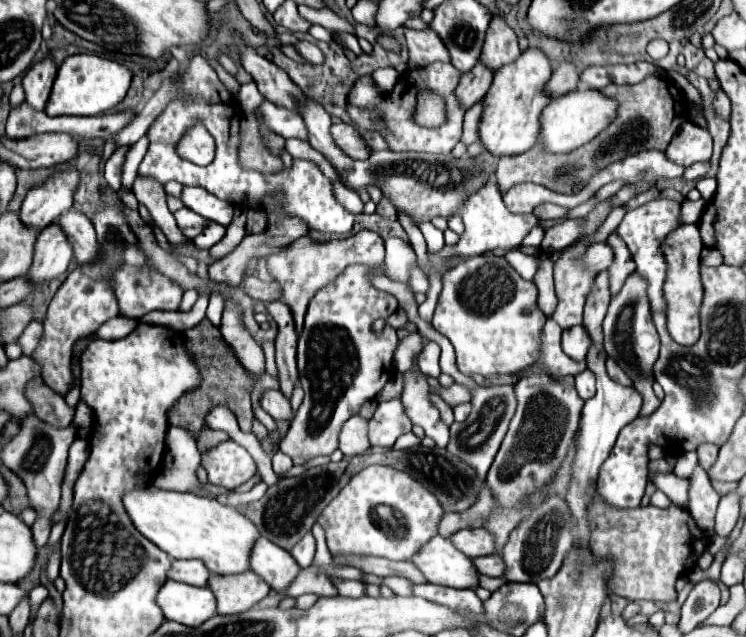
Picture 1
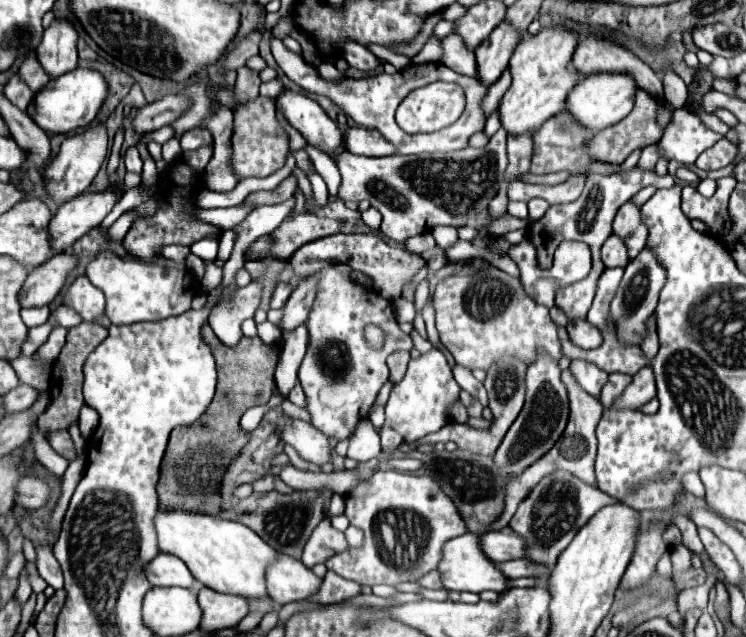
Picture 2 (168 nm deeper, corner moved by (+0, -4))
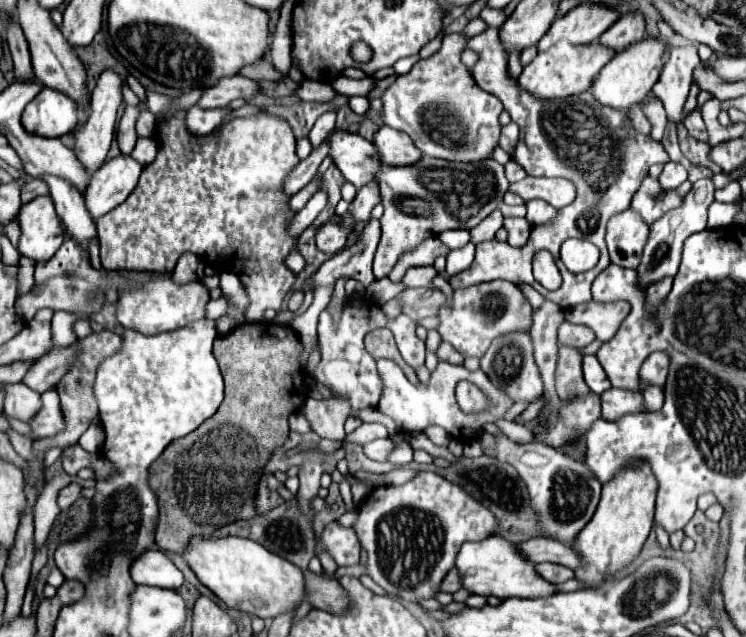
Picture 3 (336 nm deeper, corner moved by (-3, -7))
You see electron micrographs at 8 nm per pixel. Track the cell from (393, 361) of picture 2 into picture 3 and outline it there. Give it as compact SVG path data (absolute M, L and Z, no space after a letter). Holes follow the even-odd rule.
M375 329L375 331L371 331L371 333L365 337L365 347L367 347L367 351L369 351L375 359L387 357L387 359L395 361L395 363L403 369L405 377L407 377L411 383L417 383L417 381L419 381L417 375L415 375L415 369L409 367L409 365L403 361L403 357L399 355L399 349L397 349L397 345L395 345L395 339L393 339L391 331L387 331L387 329Z

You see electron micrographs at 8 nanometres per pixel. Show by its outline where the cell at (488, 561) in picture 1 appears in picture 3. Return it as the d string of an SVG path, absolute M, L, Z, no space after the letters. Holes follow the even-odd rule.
M539 563L535 565L535 569L549 583L563 583L567 579L573 579L573 569L557 565L557 563Z

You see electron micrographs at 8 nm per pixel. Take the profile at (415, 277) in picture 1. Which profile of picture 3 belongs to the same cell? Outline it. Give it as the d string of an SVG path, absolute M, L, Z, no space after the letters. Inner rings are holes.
M495 421L495 425L513 441L517 443L527 443L527 441L533 441L533 431L525 425L519 425L519 423L513 423L513 421Z

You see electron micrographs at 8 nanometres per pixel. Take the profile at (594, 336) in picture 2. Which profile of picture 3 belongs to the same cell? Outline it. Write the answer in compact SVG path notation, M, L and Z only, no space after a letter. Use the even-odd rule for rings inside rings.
M589 303L587 307L573 307L565 311L565 321L575 325L585 325L595 333L595 339L607 343L615 331L619 329L621 321L629 313L629 303Z

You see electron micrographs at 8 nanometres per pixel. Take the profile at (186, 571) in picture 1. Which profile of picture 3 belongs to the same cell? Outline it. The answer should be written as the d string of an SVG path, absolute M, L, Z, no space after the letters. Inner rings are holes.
M159 549L145 551L131 565L131 577L137 585L155 585L165 589L179 589L185 583L177 565Z

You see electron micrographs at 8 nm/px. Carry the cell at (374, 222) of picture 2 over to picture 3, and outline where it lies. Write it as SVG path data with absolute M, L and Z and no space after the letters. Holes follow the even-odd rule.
M369 219L357 245L327 259L313 275L313 291L321 285L333 285L339 277L351 277L369 287L375 281L373 255L379 243L381 227L377 219Z

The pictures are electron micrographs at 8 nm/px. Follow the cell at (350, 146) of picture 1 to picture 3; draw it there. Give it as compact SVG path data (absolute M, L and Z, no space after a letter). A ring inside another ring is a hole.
M381 127L373 135L373 145L383 163L415 163L415 159L419 159L421 155L405 133L399 133L389 127Z

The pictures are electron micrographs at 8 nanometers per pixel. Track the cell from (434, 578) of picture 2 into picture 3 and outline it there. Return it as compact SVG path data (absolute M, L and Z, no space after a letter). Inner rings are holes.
M451 569L447 575L445 575L445 579L441 581L441 591L445 591L445 593L455 593L457 589L461 589L461 583L459 583L459 573L455 571L455 569Z

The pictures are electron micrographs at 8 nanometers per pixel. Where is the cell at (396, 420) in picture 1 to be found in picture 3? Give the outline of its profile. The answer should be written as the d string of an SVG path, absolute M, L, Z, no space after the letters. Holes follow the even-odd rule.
M379 359L377 369L379 369L379 375L383 377L383 383L385 383L385 389L383 389L383 395L379 399L377 409L383 415L391 417L403 433L421 433L427 427L437 425L437 427L443 427L451 437L459 439L459 443L467 443L469 439L477 437L477 431L485 423L493 423L497 419L503 419L505 411L511 407L511 399L507 399L507 395L503 395L503 391L495 391L495 387L491 387L491 381L487 379L487 375L481 369L479 371L467 371L465 367L439 361L435 371L431 373L427 385L423 385L423 383L413 385L403 375L403 371L389 359ZM461 379L465 379L469 383L475 383L487 395L489 407L485 411L481 411L481 413L463 413L461 411L461 407L455 399L455 387Z

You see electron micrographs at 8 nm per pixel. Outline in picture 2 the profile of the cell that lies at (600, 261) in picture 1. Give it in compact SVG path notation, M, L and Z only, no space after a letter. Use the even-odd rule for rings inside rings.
M610 234L608 240L602 246L602 262L606 268L616 268L616 266L626 266L628 264L628 248L620 236Z

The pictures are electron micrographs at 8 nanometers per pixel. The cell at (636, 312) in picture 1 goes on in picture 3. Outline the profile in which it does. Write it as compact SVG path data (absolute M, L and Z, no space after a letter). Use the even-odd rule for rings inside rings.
M701 179L701 181L693 183L693 191L689 191L689 195L685 197L685 203L679 209L669 211L667 215L663 215L663 219L659 219L659 221L655 221L651 225L649 239L645 243L641 263L637 267L639 289L641 291L647 291L649 285L661 281L663 277L675 277L677 275L679 261L681 261L683 241L689 235L707 229L707 209L713 203L713 191L715 191L715 187L713 187L713 181L711 179Z

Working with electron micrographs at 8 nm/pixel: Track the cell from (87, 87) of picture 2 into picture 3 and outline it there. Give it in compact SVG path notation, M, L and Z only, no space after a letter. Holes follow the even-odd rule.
M43 87L41 93L25 107L23 125L31 133L43 137L63 137L71 133L79 123L77 103L55 89Z

